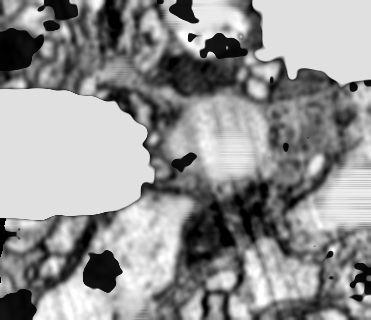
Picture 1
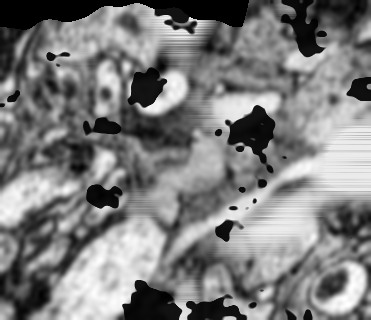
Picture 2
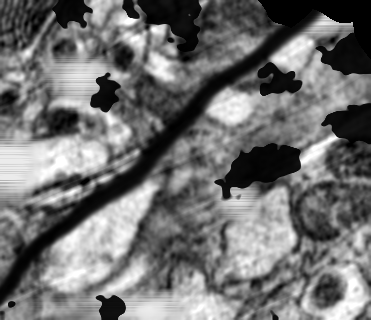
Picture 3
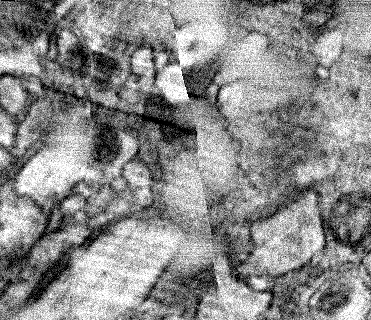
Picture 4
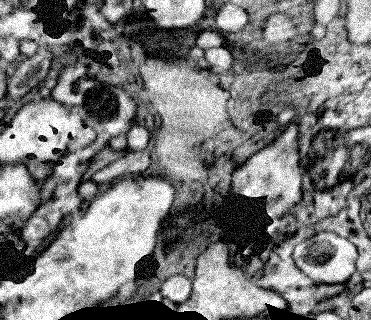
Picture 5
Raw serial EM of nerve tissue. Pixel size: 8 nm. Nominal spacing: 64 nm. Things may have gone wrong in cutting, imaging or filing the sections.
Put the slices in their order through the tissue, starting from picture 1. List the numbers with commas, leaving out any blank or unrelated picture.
1, 5, 4, 2, 3

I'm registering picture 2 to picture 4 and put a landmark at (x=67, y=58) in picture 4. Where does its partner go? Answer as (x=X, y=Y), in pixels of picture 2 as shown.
(x=37, y=89)

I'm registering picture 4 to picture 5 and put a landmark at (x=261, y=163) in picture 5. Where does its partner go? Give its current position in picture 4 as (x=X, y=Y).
(x=283, y=223)

